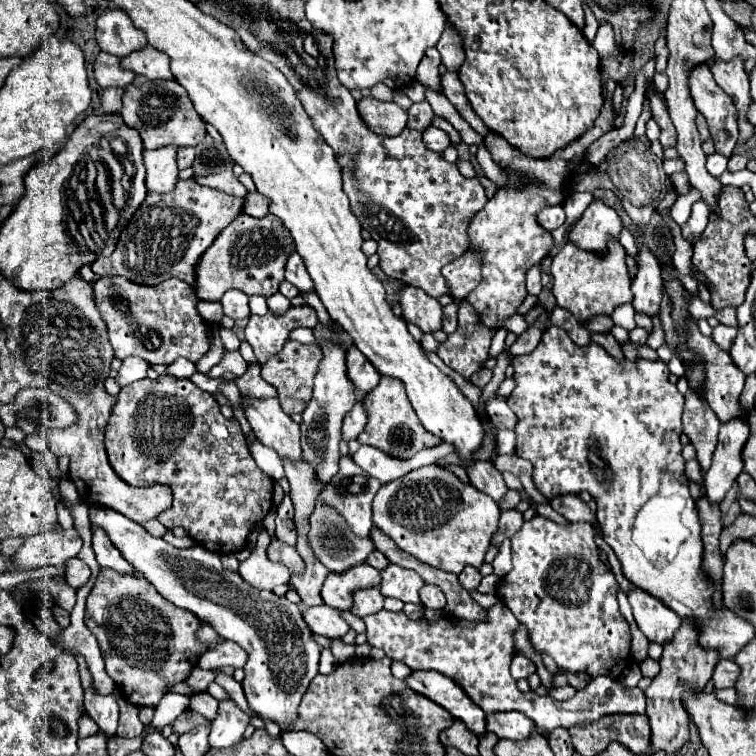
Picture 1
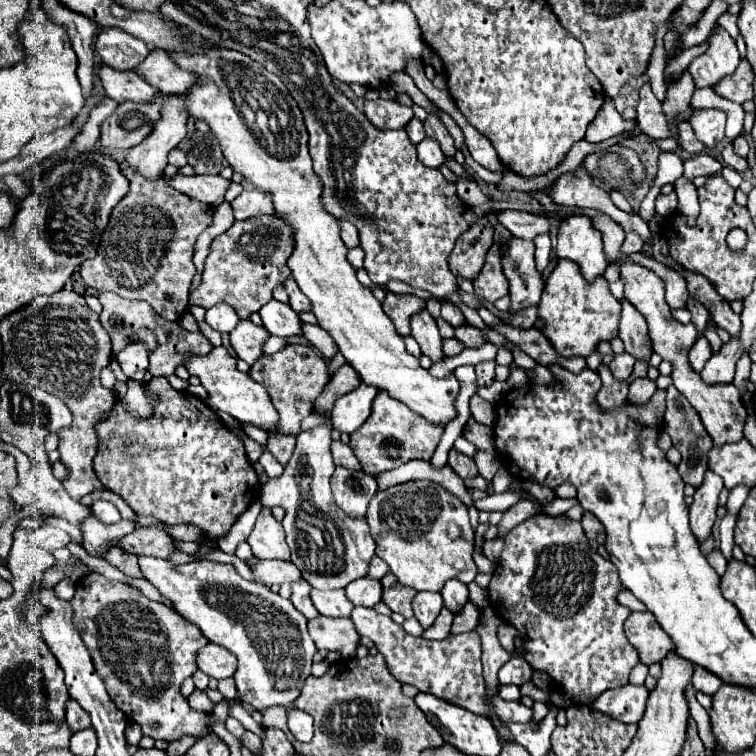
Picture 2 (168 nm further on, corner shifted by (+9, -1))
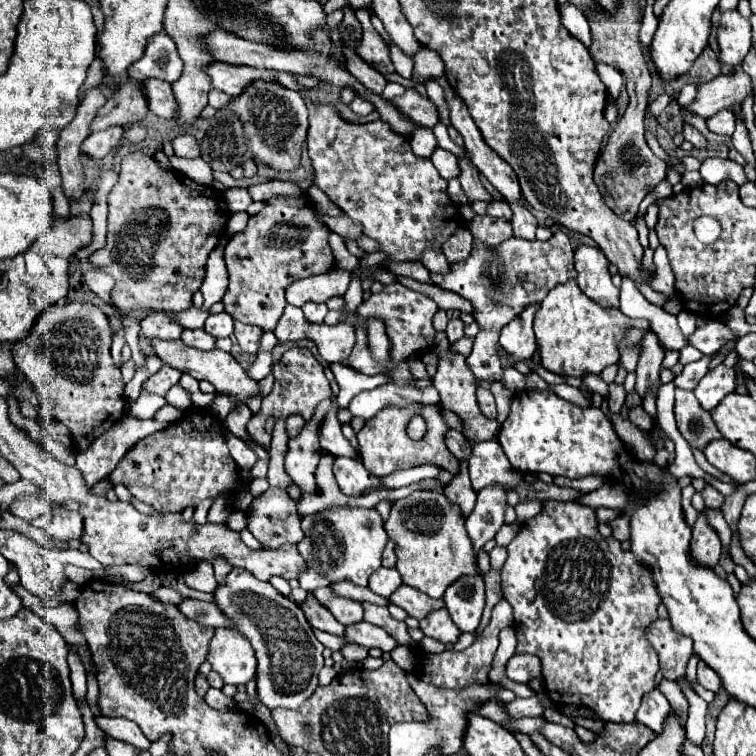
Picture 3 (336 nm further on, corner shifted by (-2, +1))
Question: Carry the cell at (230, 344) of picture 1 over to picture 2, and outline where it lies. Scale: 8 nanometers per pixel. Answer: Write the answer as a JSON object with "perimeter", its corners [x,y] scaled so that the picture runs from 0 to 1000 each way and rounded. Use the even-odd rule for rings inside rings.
{"perimeter":[[[296,458],[280,460],[280,466],[272,471],[246,471],[243,484],[251,492],[251,497],[265,500],[267,511],[275,519],[272,534],[280,537],[286,545],[299,545],[320,561],[333,558],[336,563],[360,571],[362,561],[368,558],[368,545],[362,542],[354,519],[349,519],[349,513],[341,505],[336,505],[328,495],[320,495],[312,487],[312,474],[304,471]]]}

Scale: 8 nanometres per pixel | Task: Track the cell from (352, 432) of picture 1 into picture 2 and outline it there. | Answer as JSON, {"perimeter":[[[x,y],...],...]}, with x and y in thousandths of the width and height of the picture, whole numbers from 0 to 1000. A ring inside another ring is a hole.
{"perimeter":[[[479,505],[471,516],[450,524],[437,545],[442,566],[458,574],[471,571],[489,550],[492,529],[497,526],[497,521],[500,521],[500,513]]]}

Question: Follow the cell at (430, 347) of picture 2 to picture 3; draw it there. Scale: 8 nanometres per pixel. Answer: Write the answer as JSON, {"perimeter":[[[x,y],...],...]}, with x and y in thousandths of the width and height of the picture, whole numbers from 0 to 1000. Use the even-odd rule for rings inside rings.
{"perimeter":[[[578,439],[575,444],[575,455],[573,463],[581,468],[581,481],[578,481],[578,495],[573,497],[573,511],[578,513],[581,524],[583,524],[583,537],[591,542],[599,542],[602,548],[610,550],[615,569],[612,574],[618,577],[620,585],[634,585],[634,582],[655,582],[657,571],[660,571],[660,558],[657,556],[647,556],[639,553],[639,548],[634,545],[631,529],[628,529],[628,505],[626,505],[626,495],[618,484],[615,471],[604,468],[597,463],[597,452],[591,450],[589,439]]]}

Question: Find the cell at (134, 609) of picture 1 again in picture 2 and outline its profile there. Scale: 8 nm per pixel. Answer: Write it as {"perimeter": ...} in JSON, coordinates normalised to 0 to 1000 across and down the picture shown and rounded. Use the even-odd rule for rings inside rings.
{"perimeter":[[[124,757],[114,759],[101,770],[101,786],[93,796],[98,804],[98,825],[122,868],[130,894],[140,905],[140,915],[146,918],[148,929],[169,947],[169,952],[185,960],[190,974],[198,974],[204,979],[230,981],[241,974],[267,976],[278,971],[275,944],[251,937],[249,926],[238,915],[241,899],[262,886],[259,881],[262,860],[275,852],[265,831],[254,828],[233,807],[212,796],[196,794],[185,780],[167,775],[161,770],[140,767],[138,762]]]}

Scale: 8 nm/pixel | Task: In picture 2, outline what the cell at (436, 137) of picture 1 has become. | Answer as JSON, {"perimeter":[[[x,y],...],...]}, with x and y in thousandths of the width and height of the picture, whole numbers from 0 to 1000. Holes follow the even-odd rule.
{"perimeter":[[[561,183],[550,193],[550,198],[553,198],[553,212],[561,220],[566,220],[566,222],[582,222],[587,217],[587,212],[590,212],[587,204],[585,204],[585,198],[582,198],[582,193],[571,183]]]}

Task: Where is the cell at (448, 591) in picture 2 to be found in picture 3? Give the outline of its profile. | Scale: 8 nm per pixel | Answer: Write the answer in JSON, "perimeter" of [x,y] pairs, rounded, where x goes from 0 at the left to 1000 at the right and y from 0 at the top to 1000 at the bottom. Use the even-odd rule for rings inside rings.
{"perimeter":[[[612,762],[589,780],[589,802],[597,820],[610,836],[626,836],[634,828],[642,802],[642,772],[639,762]]]}

